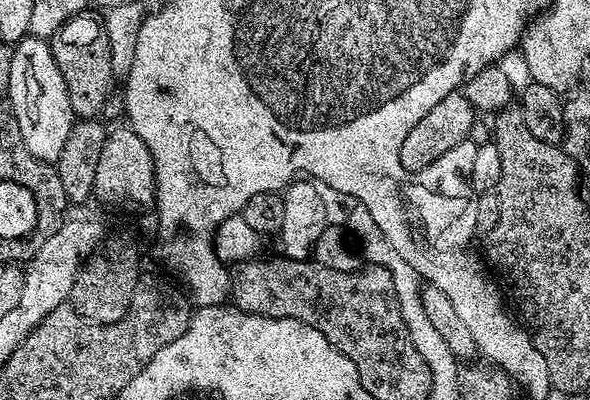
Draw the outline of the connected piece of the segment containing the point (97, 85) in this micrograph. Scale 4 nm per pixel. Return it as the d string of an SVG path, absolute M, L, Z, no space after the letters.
M86 16L68 18L50 41L50 50L56 59L56 67L60 67L60 75L64 75L68 95L74 93L72 111L78 119L97 118L111 100L110 88L116 84L105 24L99 18L97 21L94 17Z

